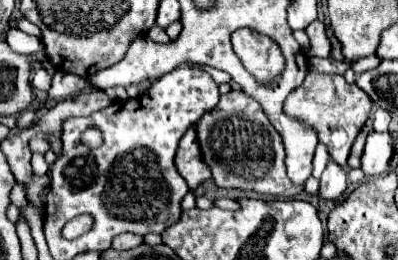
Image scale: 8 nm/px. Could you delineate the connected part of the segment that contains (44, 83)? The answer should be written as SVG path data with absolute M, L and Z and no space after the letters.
M39 69L39 71L35 73L35 77L33 77L31 85L33 87L37 87L39 91L47 91L47 89L51 87L51 77L47 75L47 71L45 71L45 69Z

